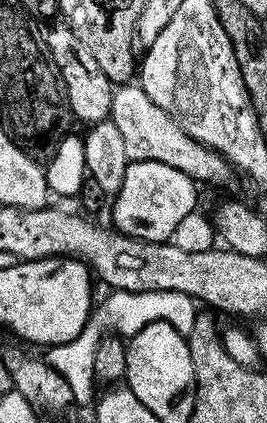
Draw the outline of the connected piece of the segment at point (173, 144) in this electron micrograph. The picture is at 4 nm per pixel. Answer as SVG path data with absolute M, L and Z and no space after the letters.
M119 85L111 93L111 113L109 122L117 125L125 145L125 153L132 163L157 161L181 169L181 173L200 184L223 179L229 172L229 164L218 151L199 143L181 129L181 125L165 109L153 105L149 97L138 85Z

